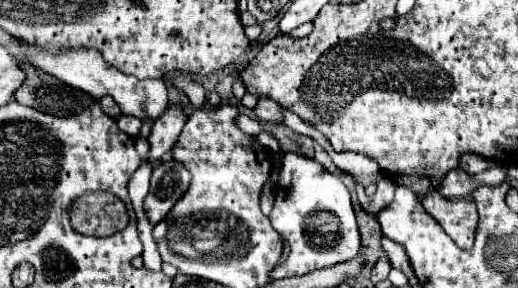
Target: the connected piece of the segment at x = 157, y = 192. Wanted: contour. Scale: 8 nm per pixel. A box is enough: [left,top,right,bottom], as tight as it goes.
[144,161,190,225]

